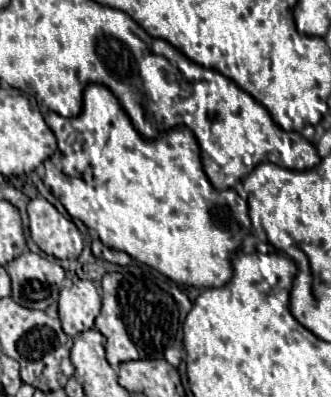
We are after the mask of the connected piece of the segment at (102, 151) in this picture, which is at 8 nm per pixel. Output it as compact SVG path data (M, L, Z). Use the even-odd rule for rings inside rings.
M99 84L85 88L83 112L79 116L63 118L57 112L49 112L45 122L51 126L61 150L59 164L47 164L45 184L73 218L79 218L99 234L105 246L127 252L137 262L153 266L177 284L215 288L231 280L231 256L241 246L245 234L251 234L248 204L234 189L217 190L215 194L201 168L199 142L191 130L171 128L153 140L143 140L117 98Z

